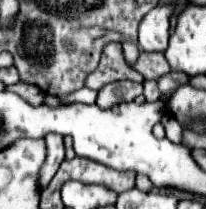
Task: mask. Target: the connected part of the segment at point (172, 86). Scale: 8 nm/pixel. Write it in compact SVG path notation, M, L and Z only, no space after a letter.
M168 72L168 74L160 76L156 82L158 82L158 90L164 94L164 92L176 90L178 86L186 84L188 82L188 76L186 74L180 74L180 72Z

